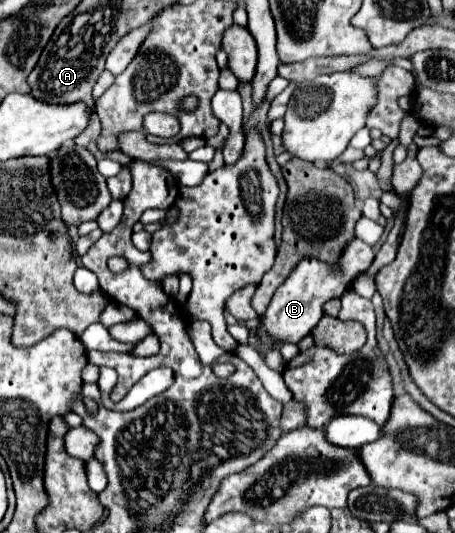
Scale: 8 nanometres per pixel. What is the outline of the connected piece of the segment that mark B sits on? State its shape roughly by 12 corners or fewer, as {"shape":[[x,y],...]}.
{"shape":[[359,238],[337,264],[303,258],[261,324],[297,344],[375,254]]}

